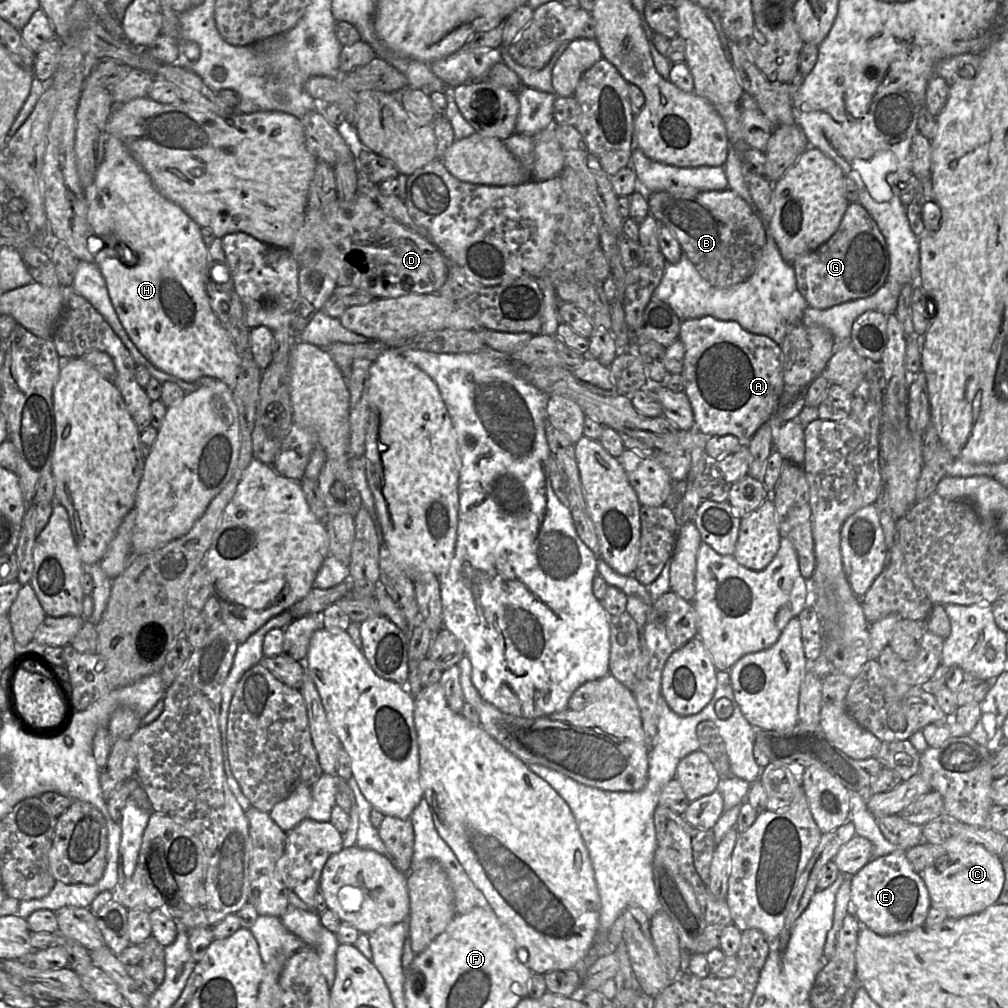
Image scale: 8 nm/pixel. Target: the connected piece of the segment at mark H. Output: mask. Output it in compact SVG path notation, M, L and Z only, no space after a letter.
M107 135L104 145L104 157L101 161L93 183L84 189L87 203L87 219L95 237L103 243L95 255L96 265L105 279L109 297L118 318L139 351L158 369L185 382L193 383L204 376L212 377L233 388L240 373L241 357L228 331L224 328L212 308L207 287L208 246L204 243L201 227L177 204L168 200L153 185L149 175L135 161L121 140Z

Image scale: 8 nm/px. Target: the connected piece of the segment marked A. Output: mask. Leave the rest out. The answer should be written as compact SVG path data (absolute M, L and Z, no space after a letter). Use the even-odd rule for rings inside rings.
M713 316L683 320L679 340L685 347L681 374L684 378L684 393L694 414L694 427L707 437L733 435L748 446L748 441L756 431L780 409L784 387L781 347L765 335L747 331L736 321L722 321Z

